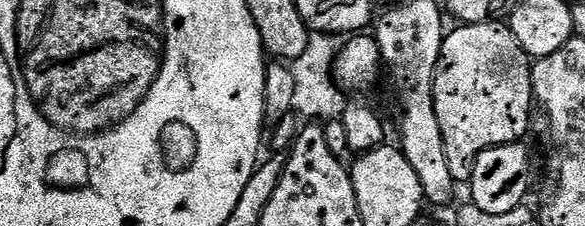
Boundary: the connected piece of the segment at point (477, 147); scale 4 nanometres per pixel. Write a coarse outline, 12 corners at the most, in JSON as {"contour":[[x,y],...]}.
{"contour":[[504,21],[456,25],[434,109],[450,177],[532,123],[533,60]]}

